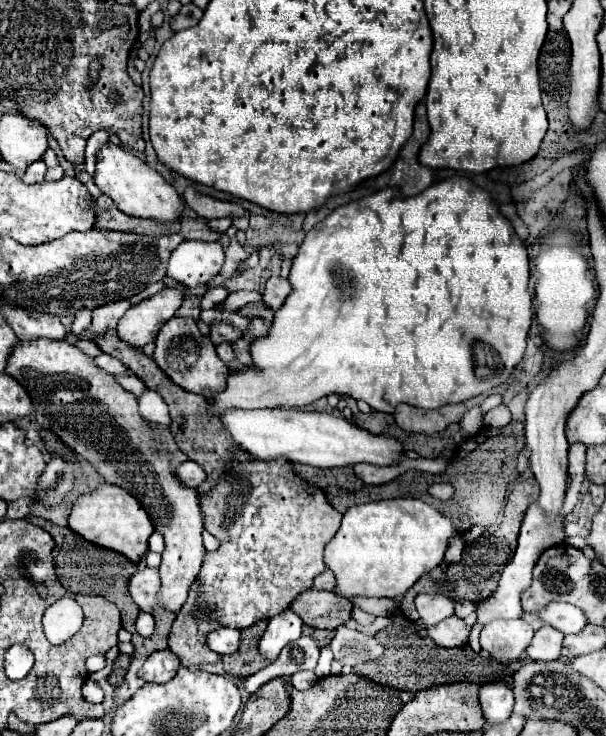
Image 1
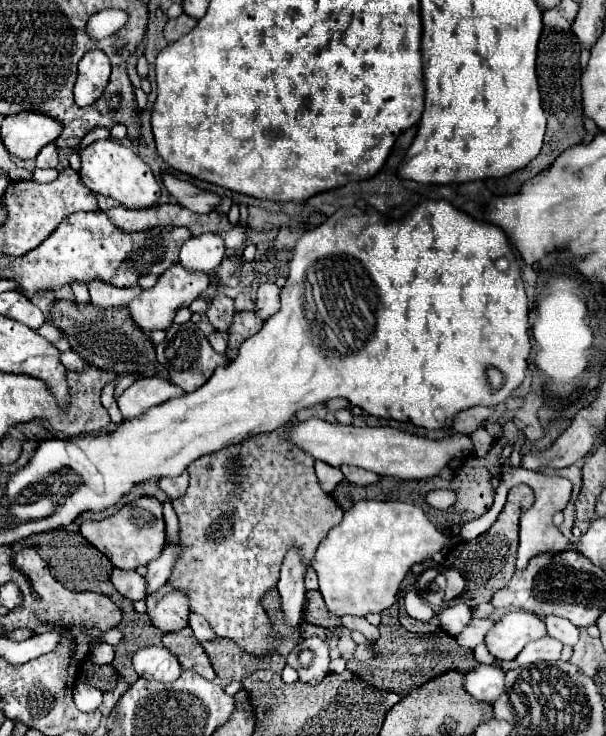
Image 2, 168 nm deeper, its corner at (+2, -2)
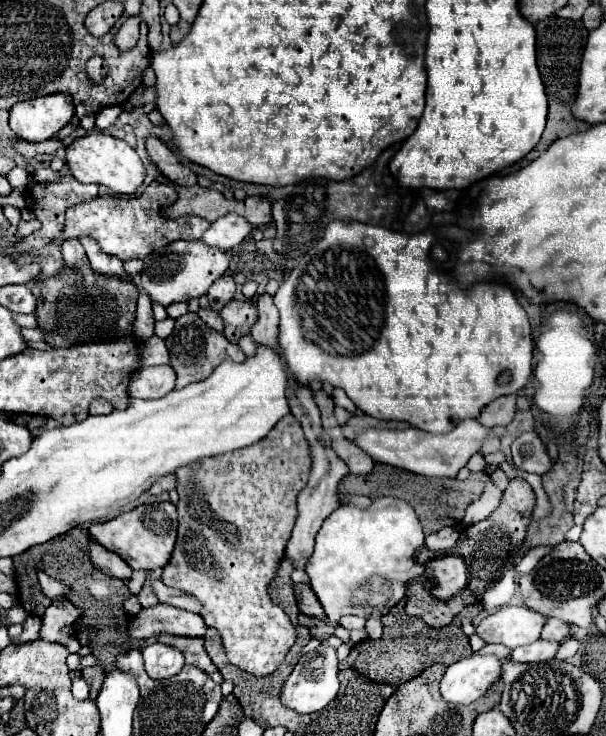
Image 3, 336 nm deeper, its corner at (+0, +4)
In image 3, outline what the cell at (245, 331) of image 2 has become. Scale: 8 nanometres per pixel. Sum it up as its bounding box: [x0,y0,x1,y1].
[219,300,257,344]

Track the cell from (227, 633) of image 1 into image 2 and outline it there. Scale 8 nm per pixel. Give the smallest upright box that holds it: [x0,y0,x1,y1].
[189,614,215,644]

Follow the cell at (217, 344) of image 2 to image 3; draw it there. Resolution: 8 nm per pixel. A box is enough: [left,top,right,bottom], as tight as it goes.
[199,308,223,332]

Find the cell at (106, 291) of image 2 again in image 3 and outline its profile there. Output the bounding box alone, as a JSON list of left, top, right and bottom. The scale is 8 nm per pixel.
[81,236,131,282]

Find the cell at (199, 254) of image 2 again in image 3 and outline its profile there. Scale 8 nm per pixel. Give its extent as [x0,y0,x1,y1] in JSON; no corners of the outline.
[201,214,253,250]

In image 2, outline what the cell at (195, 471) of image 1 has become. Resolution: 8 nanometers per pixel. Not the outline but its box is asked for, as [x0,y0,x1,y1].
[159,470,189,500]

